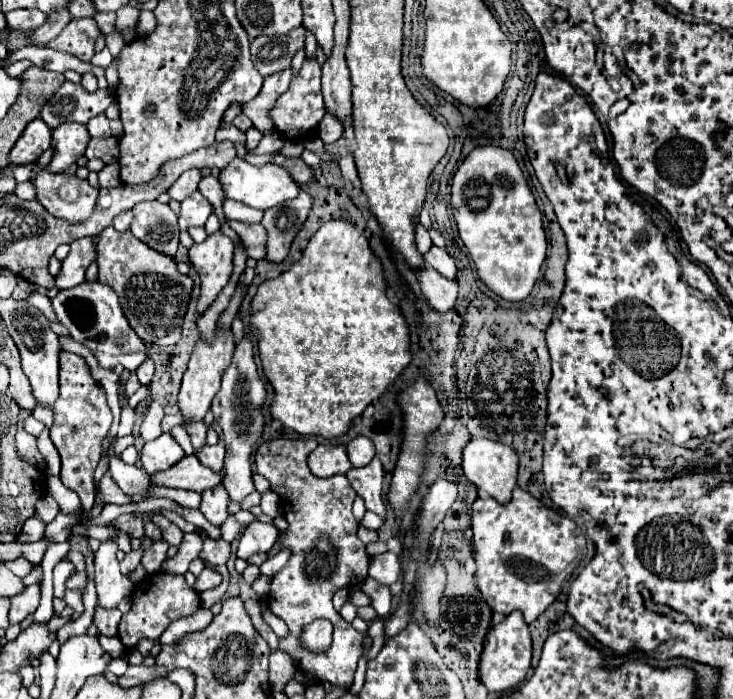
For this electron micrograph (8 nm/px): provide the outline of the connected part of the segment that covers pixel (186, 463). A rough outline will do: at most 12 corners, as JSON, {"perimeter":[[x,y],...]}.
{"perimeter":[[187,455],[153,483],[201,493],[219,485],[225,469],[213,473]]}

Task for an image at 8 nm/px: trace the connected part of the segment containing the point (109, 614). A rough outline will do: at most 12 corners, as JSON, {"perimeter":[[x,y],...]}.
{"perimeter":[[97,609],[93,625],[99,635],[117,635],[121,611]]}

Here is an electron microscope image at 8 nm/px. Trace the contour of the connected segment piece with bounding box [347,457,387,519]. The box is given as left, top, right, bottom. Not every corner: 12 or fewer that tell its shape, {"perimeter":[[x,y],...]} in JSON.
{"perimeter":[[379,457],[351,469],[347,479],[365,509],[387,519]]}

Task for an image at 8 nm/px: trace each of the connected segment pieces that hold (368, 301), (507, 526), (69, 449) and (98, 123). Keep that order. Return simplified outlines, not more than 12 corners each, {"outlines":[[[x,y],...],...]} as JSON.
{"outlines":[[[323,223],[259,285],[271,405],[341,437],[411,363],[369,239]],[[519,487],[471,509],[477,587],[533,623],[587,553]],[[61,353],[51,441],[61,483],[95,501],[113,415],[75,353]],[[97,115],[87,123],[92,138],[111,137],[109,119]]]}

